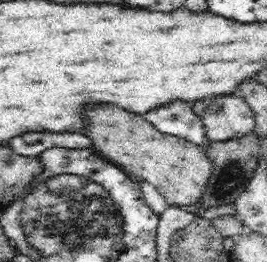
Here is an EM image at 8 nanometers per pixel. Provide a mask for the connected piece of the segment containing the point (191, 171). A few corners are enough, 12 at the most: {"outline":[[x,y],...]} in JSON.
{"outline":[[117,105],[85,111],[107,161],[193,209],[212,174],[201,146]]}

